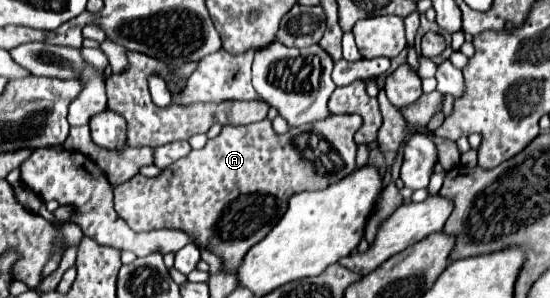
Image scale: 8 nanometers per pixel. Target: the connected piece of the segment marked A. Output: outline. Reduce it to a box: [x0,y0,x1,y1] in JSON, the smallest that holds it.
[115,114,363,272]

